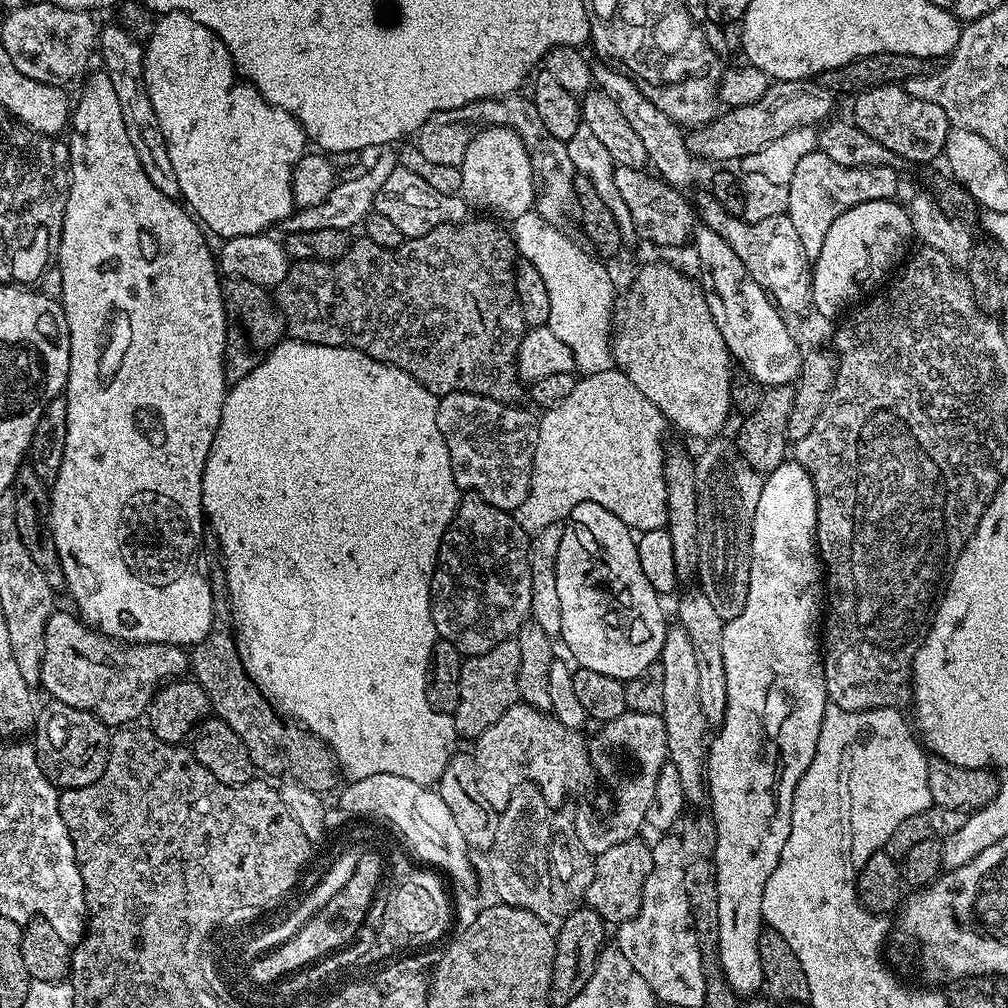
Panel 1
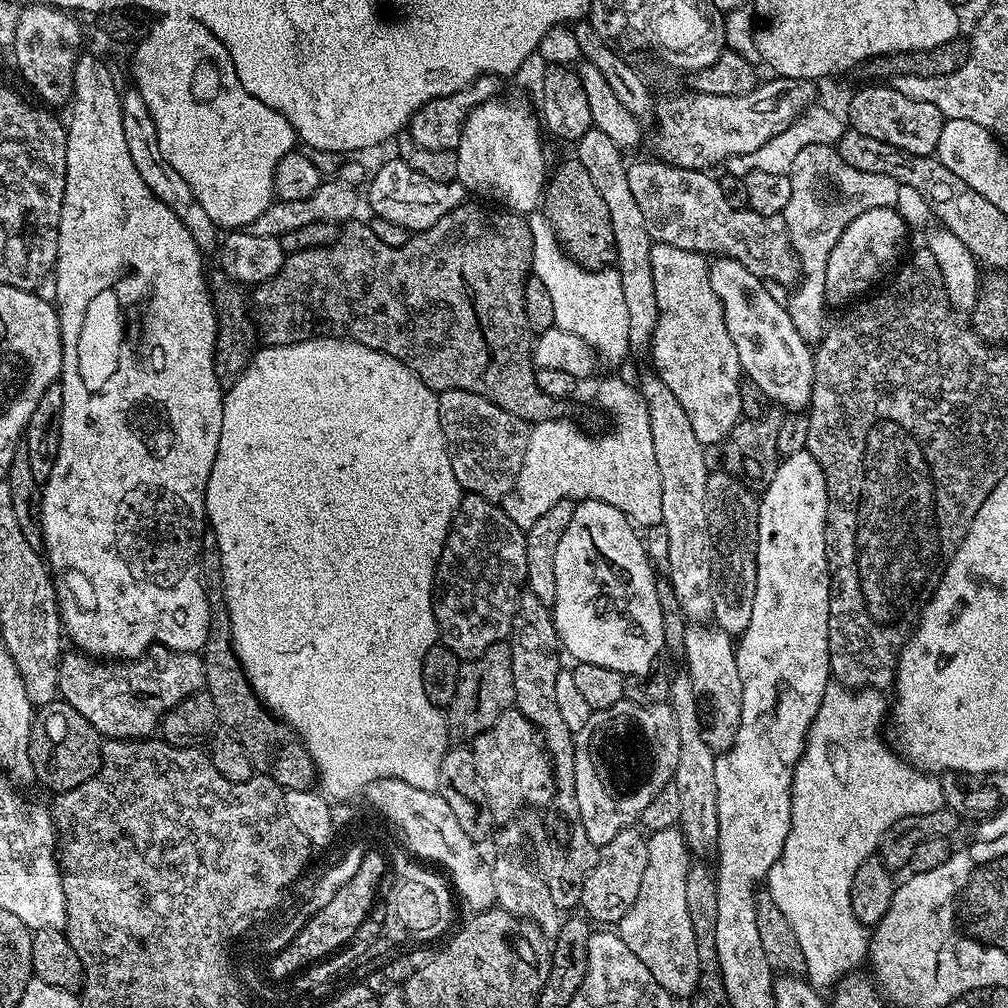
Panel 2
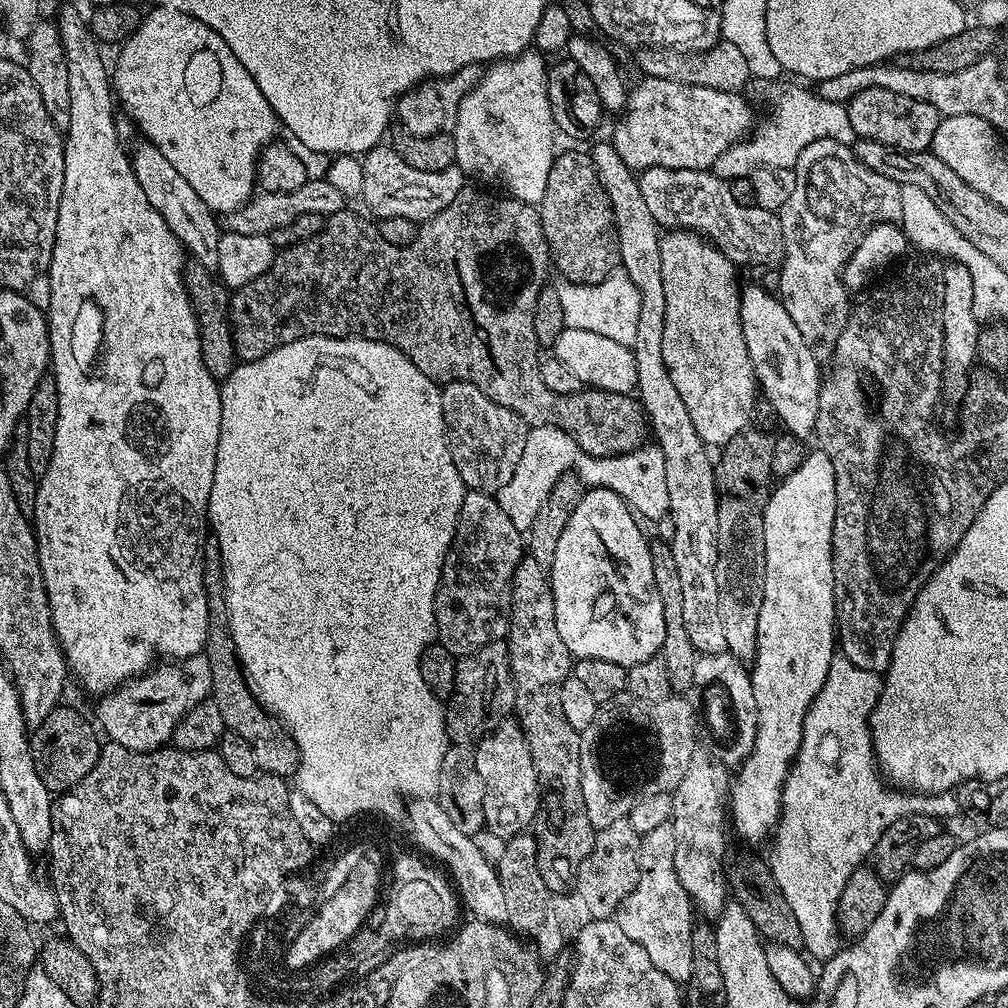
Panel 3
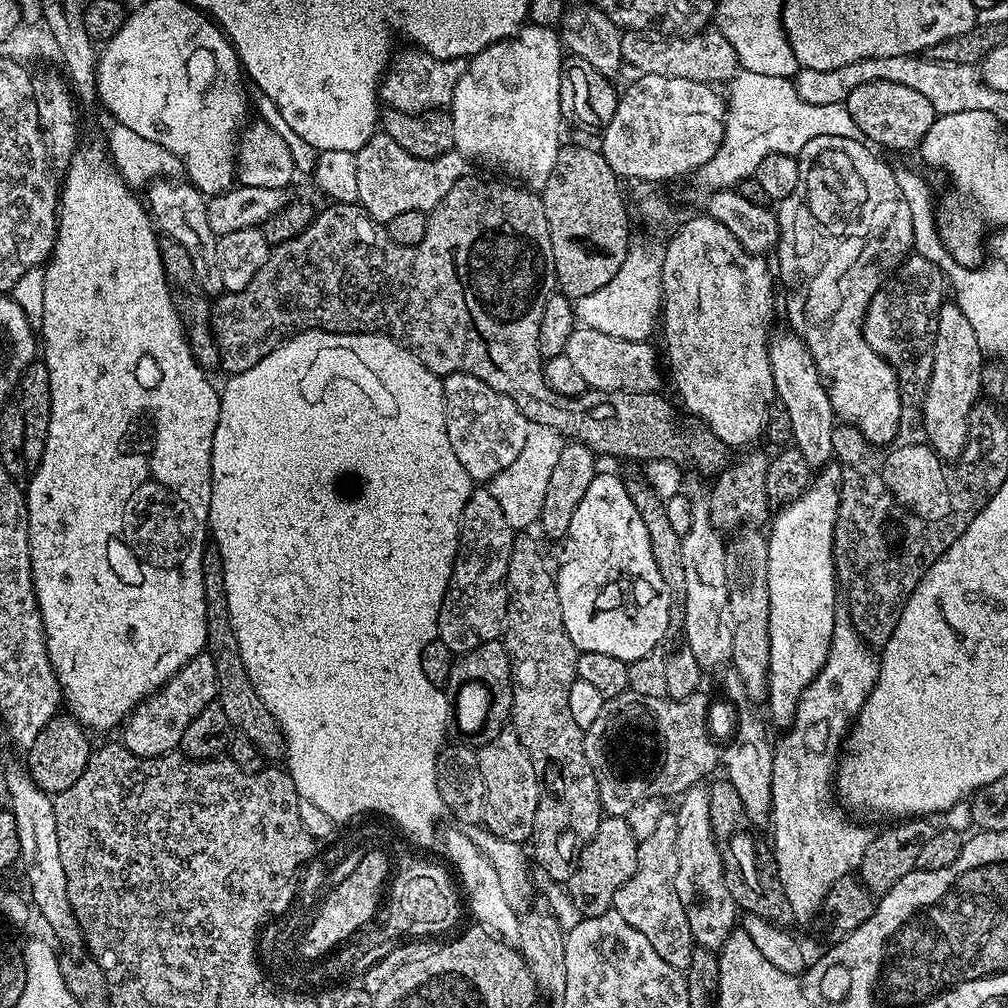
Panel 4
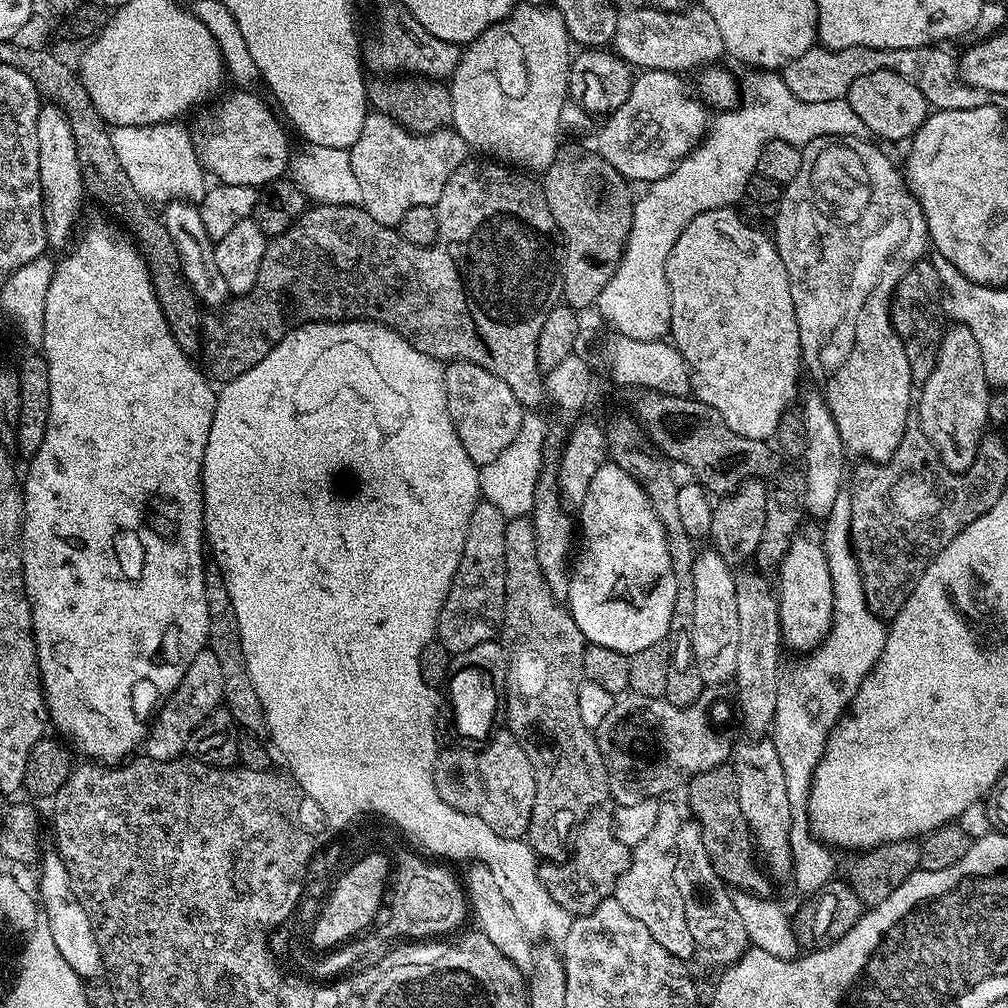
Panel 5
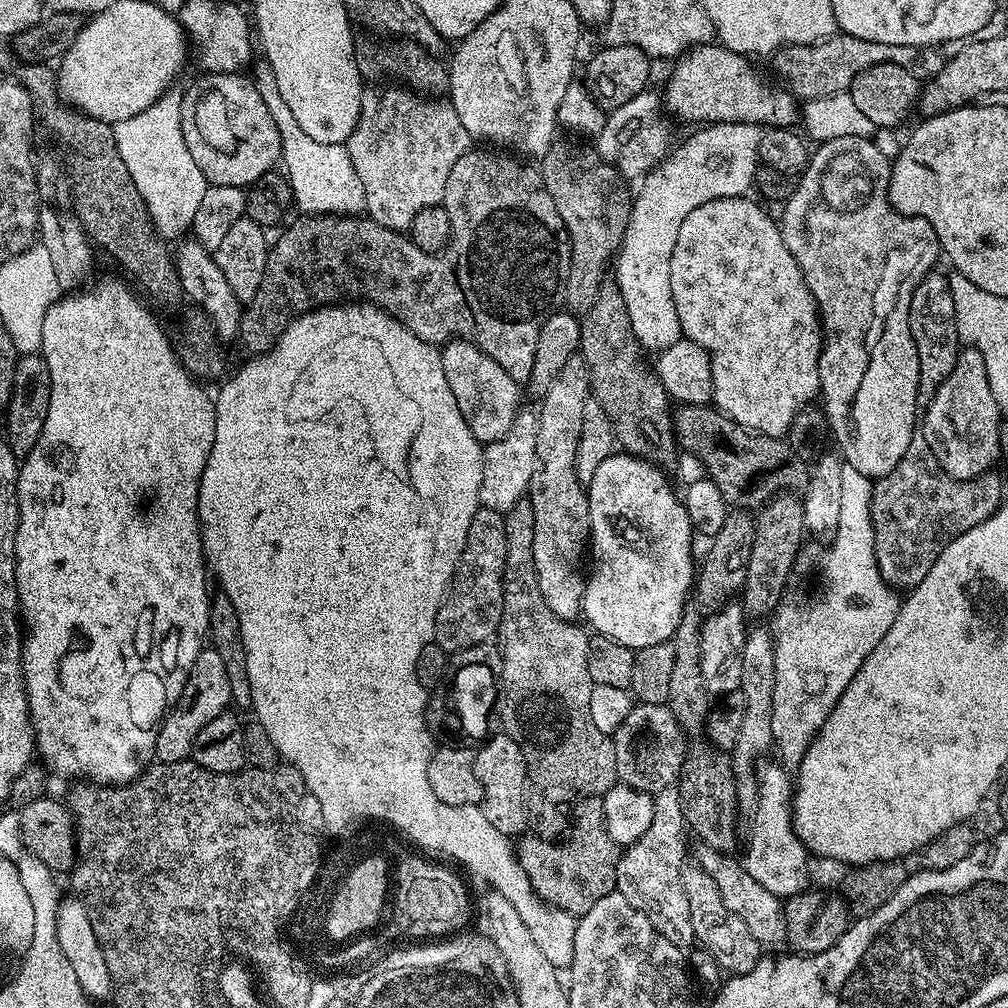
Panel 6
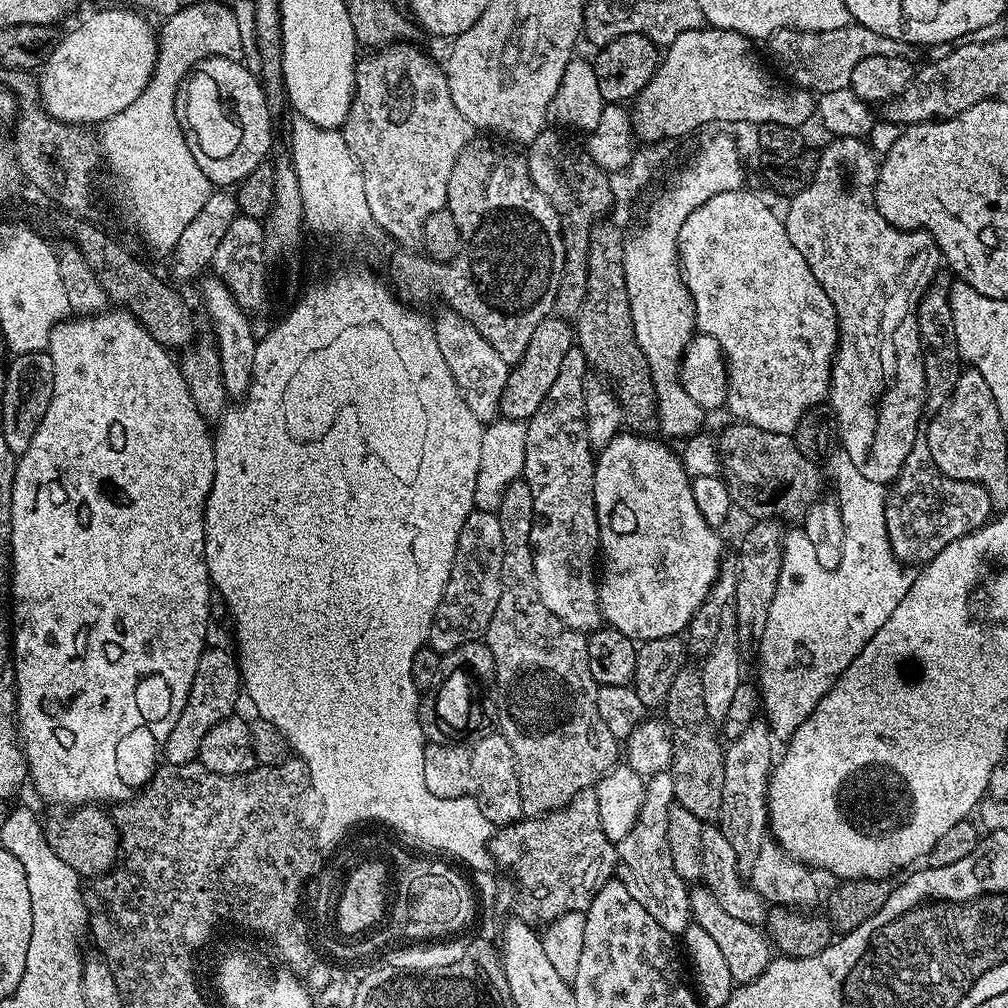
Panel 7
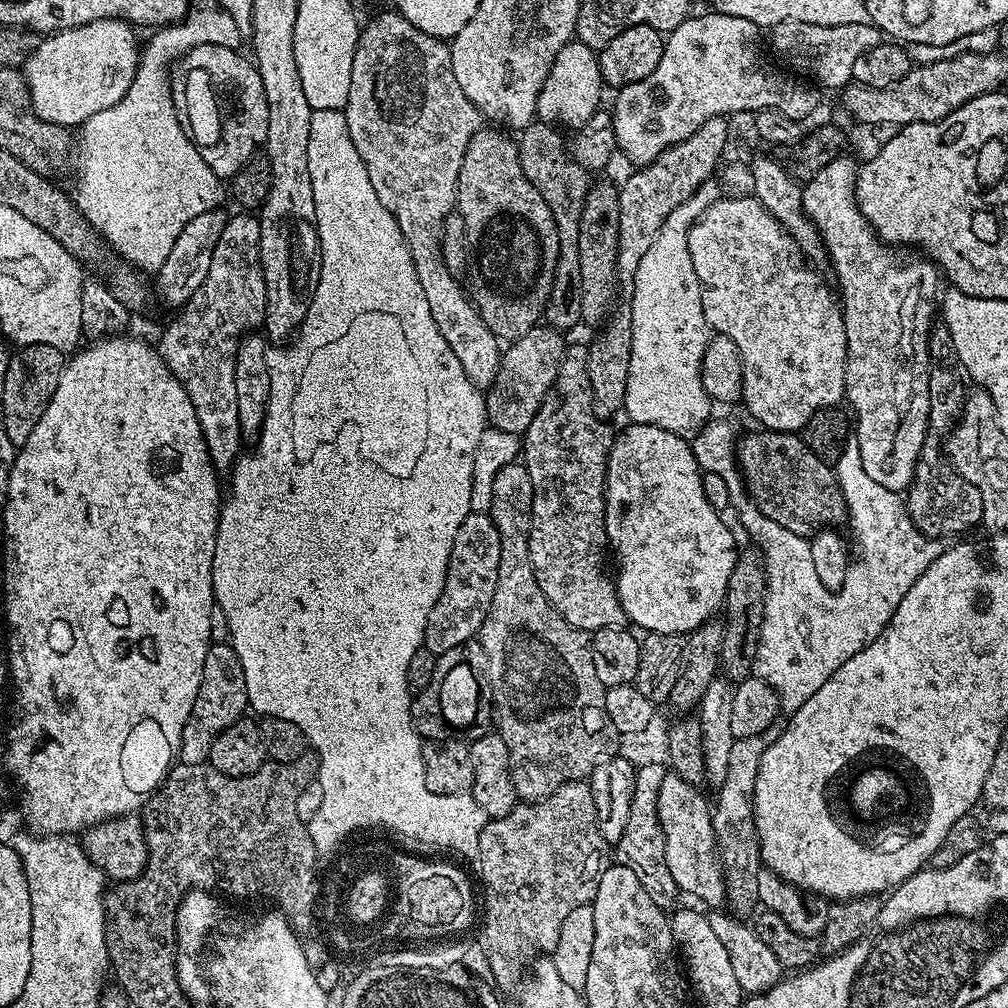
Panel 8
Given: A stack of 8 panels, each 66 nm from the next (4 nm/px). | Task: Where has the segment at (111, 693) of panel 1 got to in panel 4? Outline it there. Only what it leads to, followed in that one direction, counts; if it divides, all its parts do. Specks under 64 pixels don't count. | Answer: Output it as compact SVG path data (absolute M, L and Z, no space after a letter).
M205 650L199 652L178 674L174 674L156 692L151 692L145 700L136 705L136 709L128 715L122 725L122 743L135 756L154 758L175 753L180 746L182 734L186 734L186 726L206 710L217 699L218 689L222 684L222 675L216 669L217 657Z

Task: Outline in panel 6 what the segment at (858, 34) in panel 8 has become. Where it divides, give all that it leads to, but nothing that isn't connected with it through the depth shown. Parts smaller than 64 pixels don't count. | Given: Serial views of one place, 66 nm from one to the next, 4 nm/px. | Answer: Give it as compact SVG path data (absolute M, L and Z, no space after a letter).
M835 34L815 44L788 44L774 53L776 72L785 80L786 88L796 98L807 102L812 99L826 98L827 95L847 92L862 70L878 66L878 62L894 62L902 70L910 70L914 78L927 82L938 74L945 57L939 47L923 44L922 46L890 46L886 42L868 42L866 38L854 38Z

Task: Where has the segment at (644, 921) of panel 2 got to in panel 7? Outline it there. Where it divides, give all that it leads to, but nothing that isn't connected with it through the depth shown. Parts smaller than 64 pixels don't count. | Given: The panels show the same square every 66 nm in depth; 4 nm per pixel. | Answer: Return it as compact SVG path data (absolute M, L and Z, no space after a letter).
M671 771L647 777L638 822L634 822L634 830L630 830L630 834L616 844L616 855L619 863L623 867L625 864L632 875L623 877L632 897L642 902L650 916L672 937L680 938L689 924L693 923L693 918L688 897L689 885L678 874L678 870L674 870L674 858L670 858L670 810L676 803Z

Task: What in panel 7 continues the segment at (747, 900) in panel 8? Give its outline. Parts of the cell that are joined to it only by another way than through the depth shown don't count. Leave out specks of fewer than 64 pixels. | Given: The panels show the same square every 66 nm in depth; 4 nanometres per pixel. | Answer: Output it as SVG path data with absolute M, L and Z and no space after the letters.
M764 718L753 720L738 738L728 740L724 749L724 778L722 780L722 810L718 827L734 850L736 865L741 874L754 870L758 850L762 850L769 835L768 826L768 777L774 767L772 756L774 733Z

